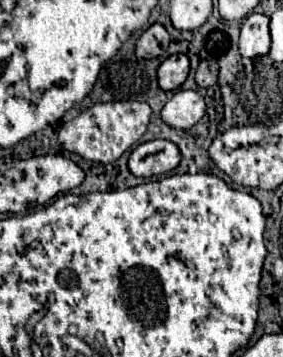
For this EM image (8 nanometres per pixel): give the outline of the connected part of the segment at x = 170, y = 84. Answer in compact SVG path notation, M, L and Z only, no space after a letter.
M170 55L158 67L158 85L164 91L178 89L190 71L190 61L186 55Z

